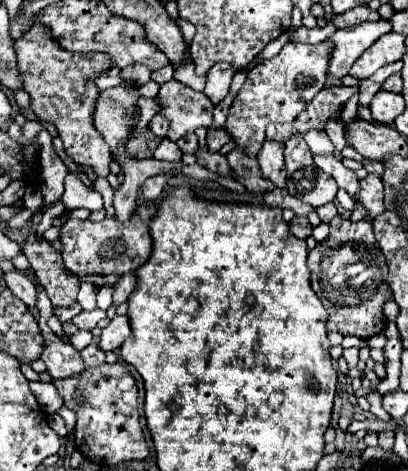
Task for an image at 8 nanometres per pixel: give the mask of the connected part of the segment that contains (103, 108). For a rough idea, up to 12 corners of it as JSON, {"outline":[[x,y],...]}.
{"outline":[[138,90],[100,92],[94,126],[110,150],[130,138]]}

